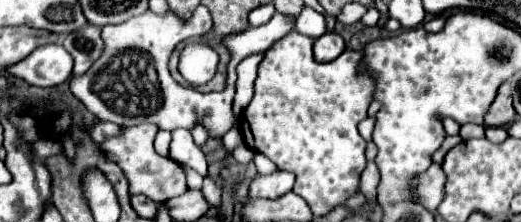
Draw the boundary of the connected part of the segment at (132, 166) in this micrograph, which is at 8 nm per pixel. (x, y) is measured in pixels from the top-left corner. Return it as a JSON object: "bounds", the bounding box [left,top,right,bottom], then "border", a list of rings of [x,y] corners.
{"bounds":[97,123,187,203],"border":[[[151,123],[127,127],[121,131],[121,135],[117,135],[115,139],[107,139],[105,143],[99,143],[97,147],[107,157],[115,159],[117,165],[125,171],[129,179],[129,195],[147,195],[155,203],[165,203],[177,195],[183,195],[187,191],[187,183],[185,183],[185,171],[179,163],[155,153],[153,143],[157,131],[159,129],[153,127]]]}

